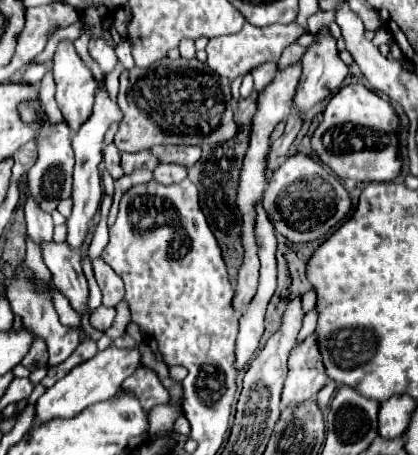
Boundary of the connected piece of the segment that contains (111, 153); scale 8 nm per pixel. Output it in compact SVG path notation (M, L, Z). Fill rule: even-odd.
M107 145L105 147L105 167L111 173L113 179L119 179L123 175L121 163L119 163L119 149L115 145Z

